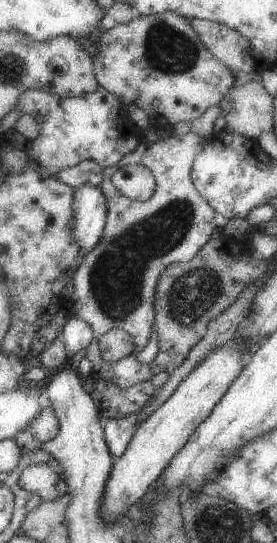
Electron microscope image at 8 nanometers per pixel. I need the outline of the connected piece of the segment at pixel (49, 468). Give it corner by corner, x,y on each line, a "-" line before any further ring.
31,464
21,473
20,486
39,494
44,501
53,501
69,492
68,483
52,465

